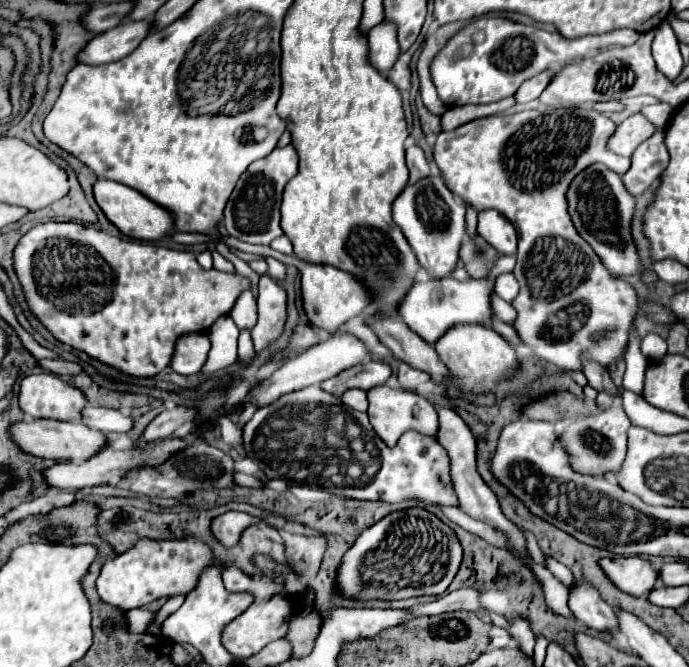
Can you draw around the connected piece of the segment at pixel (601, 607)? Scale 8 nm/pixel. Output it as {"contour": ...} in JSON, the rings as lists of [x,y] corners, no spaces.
{"contour":[[[578,584],[570,592],[570,610],[588,628],[596,632],[614,632],[618,628],[618,610],[606,604],[590,584]]]}

